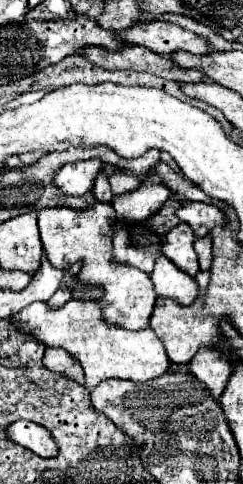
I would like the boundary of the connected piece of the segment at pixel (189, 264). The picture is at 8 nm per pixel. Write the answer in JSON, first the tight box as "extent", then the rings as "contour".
{"extent":[162,224,198,278],"contour":[[[188,224],[174,226],[162,238],[164,256],[170,262],[174,262],[182,272],[186,272],[188,276],[194,278],[198,274],[198,260],[196,260],[196,252],[194,252],[192,244],[194,244],[194,234]]]}

